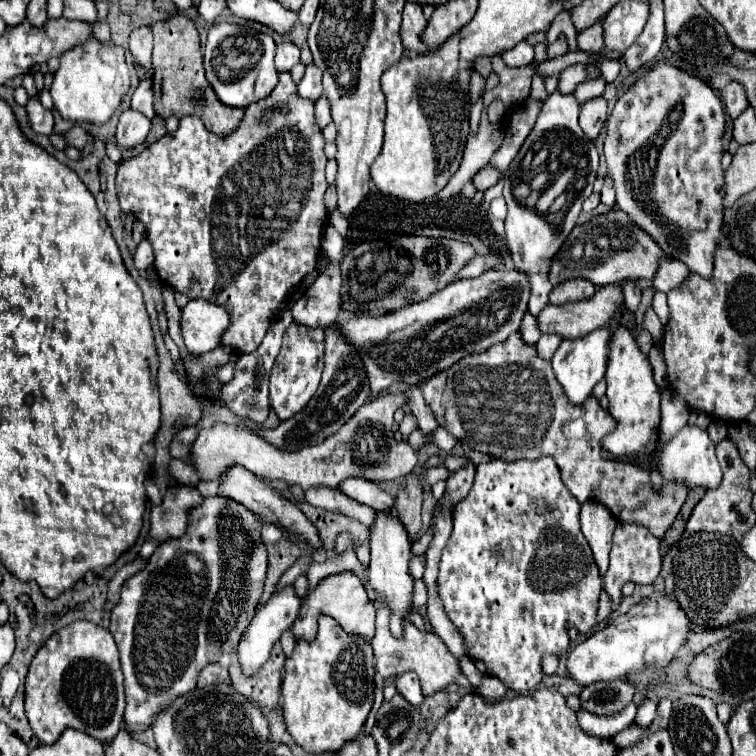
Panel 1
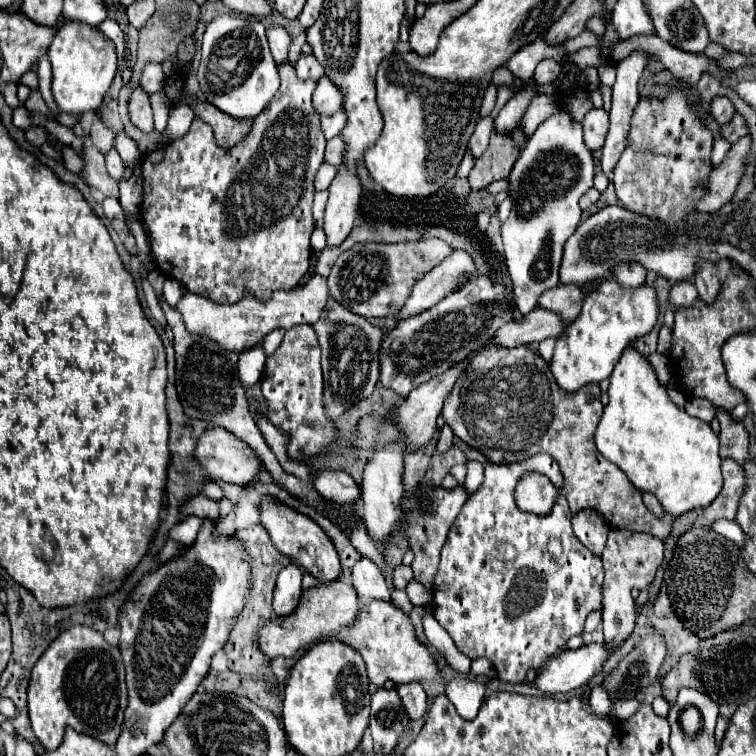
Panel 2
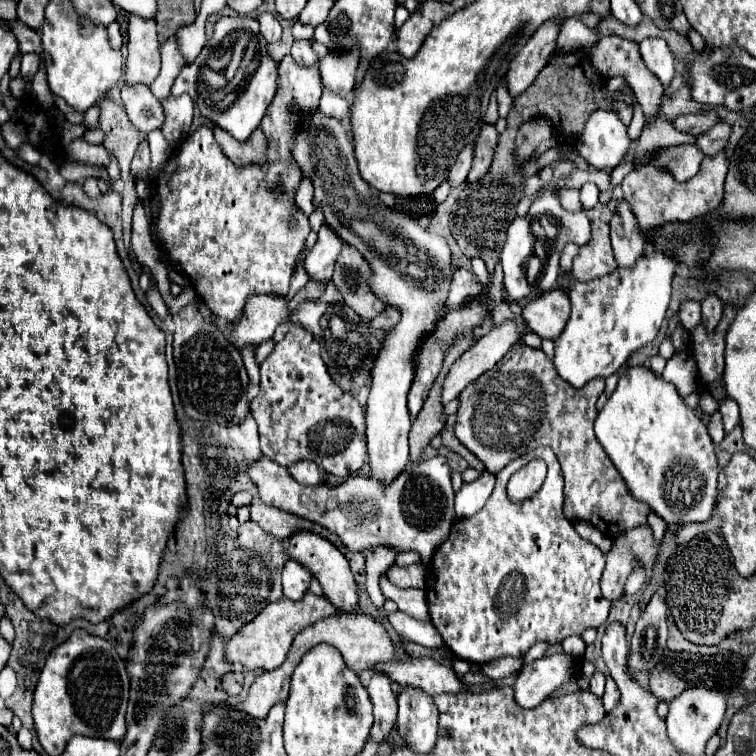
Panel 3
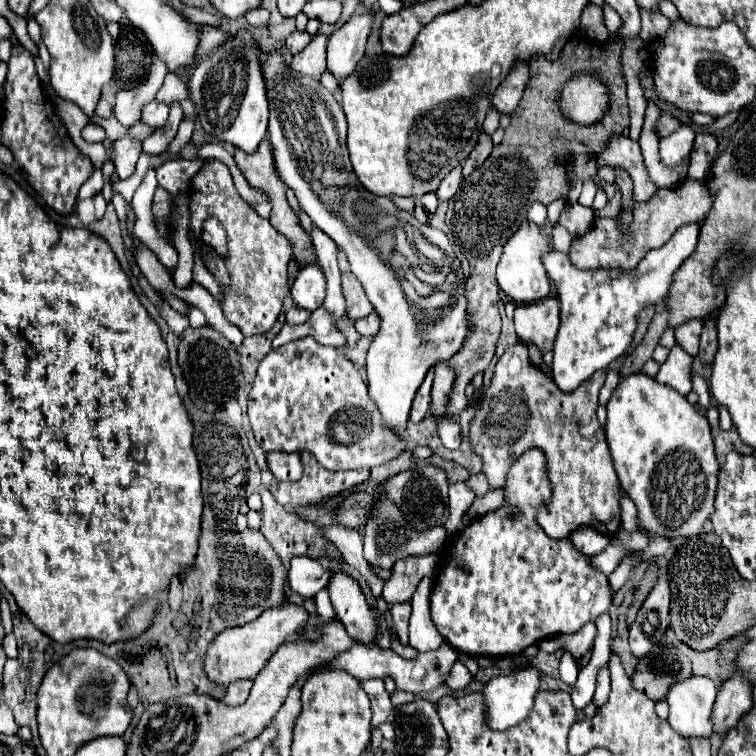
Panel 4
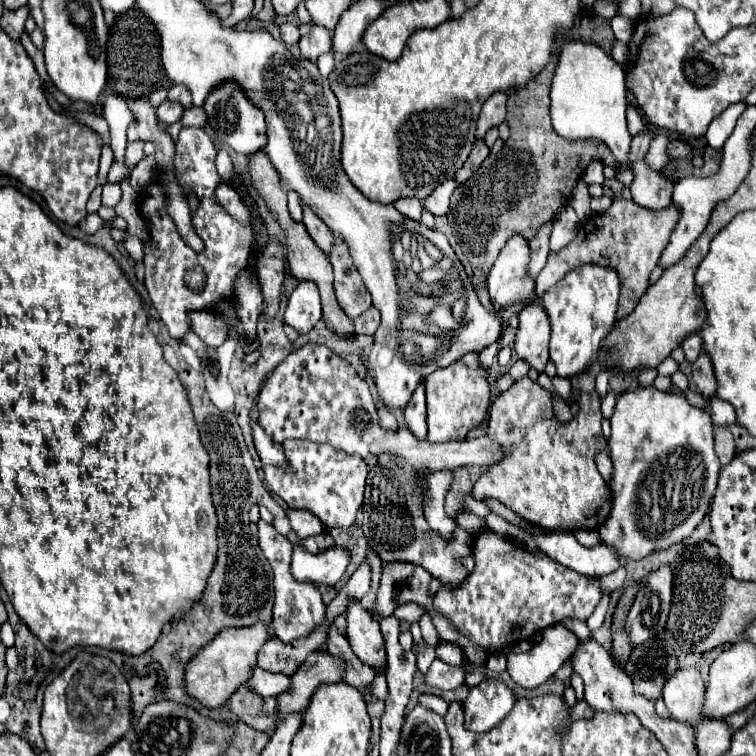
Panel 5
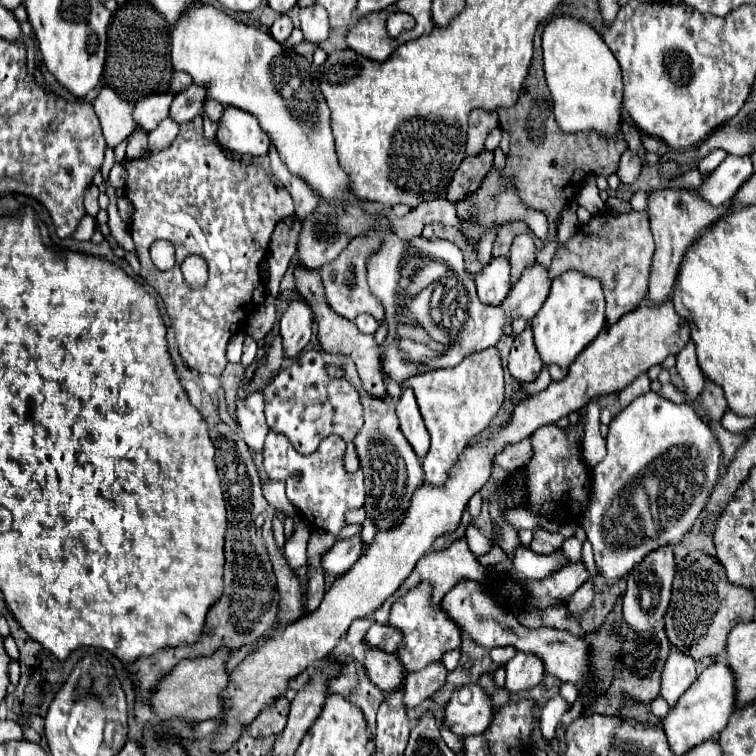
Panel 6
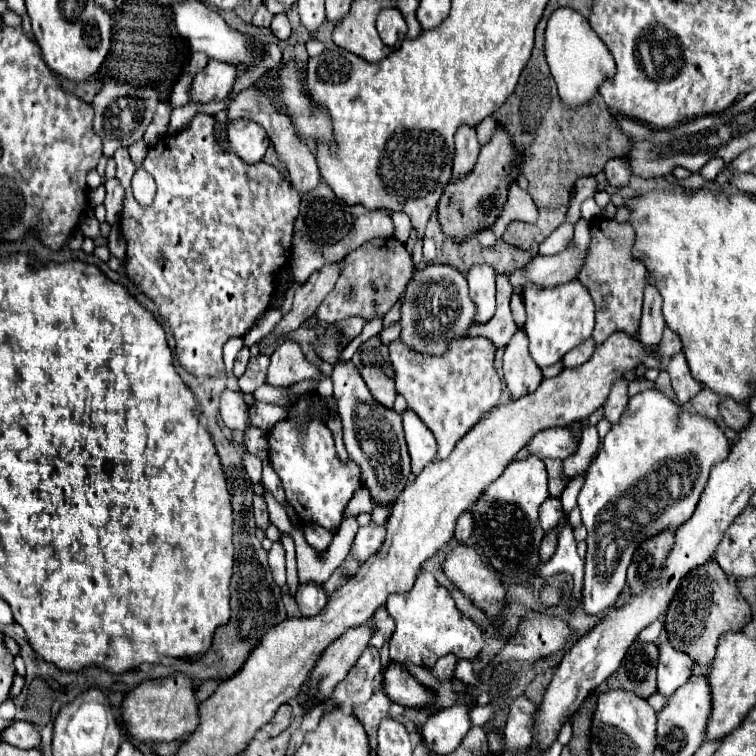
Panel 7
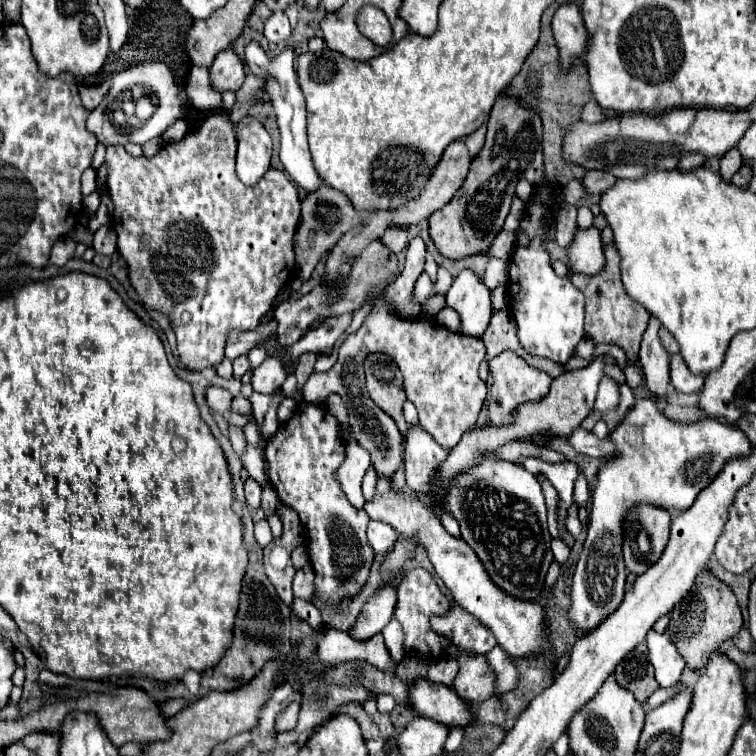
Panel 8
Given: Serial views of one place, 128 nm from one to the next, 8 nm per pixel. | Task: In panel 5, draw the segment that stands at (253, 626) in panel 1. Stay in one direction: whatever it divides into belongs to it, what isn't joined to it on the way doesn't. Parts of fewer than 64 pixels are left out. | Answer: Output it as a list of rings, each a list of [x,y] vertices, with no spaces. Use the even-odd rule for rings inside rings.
[[[294,546],[290,572],[298,582],[312,582],[316,586],[334,586],[348,566],[348,556],[350,550],[342,546],[330,548],[320,554],[308,554],[302,548]]]

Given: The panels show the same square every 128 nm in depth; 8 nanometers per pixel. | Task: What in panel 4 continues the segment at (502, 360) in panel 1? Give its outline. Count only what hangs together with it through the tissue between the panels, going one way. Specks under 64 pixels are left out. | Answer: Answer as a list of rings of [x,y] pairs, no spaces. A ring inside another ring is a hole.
[[[524,344],[512,348],[518,348],[518,354],[510,354],[508,376],[500,370],[494,372],[492,384],[480,396],[480,408],[470,422],[468,434],[472,450],[482,458],[490,488],[502,488],[510,464],[522,452],[538,446],[546,452],[554,486],[552,502],[538,514],[544,532],[552,538],[564,538],[580,526],[592,526],[604,536],[614,536],[622,524],[622,488],[612,466],[604,428],[596,418],[598,392],[606,372],[594,372],[580,388],[566,394],[542,368],[530,364]]]

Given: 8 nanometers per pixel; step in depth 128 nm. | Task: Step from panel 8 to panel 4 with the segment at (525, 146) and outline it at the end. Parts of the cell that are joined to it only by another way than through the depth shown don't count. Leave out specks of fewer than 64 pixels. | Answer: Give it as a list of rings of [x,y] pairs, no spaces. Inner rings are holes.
[[[482,132],[480,134],[480,138],[478,138],[478,144],[476,144],[476,148],[470,152],[470,156],[466,158],[466,162],[464,162],[464,176],[468,176],[468,174],[472,174],[480,164],[484,164],[484,160],[490,156],[490,152],[492,152],[492,138],[490,138],[490,134],[486,134],[486,132]]]

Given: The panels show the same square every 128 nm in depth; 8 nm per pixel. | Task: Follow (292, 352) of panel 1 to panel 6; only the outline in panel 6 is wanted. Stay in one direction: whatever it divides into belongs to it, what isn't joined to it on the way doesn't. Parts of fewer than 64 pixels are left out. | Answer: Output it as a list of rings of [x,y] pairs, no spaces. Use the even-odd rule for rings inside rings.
[[[306,350],[296,360],[292,360],[290,366],[282,368],[276,378],[266,386],[264,402],[268,426],[274,432],[284,434],[302,454],[314,452],[320,440],[330,434],[336,434],[346,442],[354,442],[356,432],[360,432],[364,424],[360,392],[346,376],[330,376],[328,364],[318,350]],[[524,438],[516,444],[508,444],[508,448],[504,448],[504,452],[498,452],[496,460],[492,464],[500,466],[504,470],[516,470],[522,464],[526,464],[528,458],[530,458],[530,440]]]

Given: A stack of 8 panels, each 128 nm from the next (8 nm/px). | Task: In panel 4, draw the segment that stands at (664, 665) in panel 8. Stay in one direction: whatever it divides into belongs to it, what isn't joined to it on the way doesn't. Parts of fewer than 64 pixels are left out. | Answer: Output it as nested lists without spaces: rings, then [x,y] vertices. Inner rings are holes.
[[[692,676],[676,682],[668,690],[670,716],[668,724],[682,738],[712,736],[712,708],[718,696],[718,686],[704,676]]]

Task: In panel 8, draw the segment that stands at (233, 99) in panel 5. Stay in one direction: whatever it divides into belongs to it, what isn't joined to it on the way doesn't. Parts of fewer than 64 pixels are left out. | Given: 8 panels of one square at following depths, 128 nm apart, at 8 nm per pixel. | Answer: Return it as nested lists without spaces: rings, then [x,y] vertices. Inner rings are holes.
[[[242,118],[236,124],[236,170],[246,186],[254,186],[270,168],[272,138],[256,118]]]

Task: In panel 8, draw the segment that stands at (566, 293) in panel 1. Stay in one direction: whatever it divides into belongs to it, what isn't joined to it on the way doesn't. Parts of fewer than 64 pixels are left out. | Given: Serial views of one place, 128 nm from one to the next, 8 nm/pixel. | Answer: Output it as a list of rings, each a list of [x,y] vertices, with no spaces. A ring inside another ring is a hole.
[[[508,350],[508,352],[502,352],[500,356],[496,356],[492,362],[490,362],[490,374],[492,374],[492,384],[490,384],[490,422],[494,424],[504,424],[508,422],[508,414],[522,402],[528,402],[528,400],[538,400],[542,398],[548,388],[550,388],[550,382],[552,378],[542,372],[542,370],[536,370],[532,366],[528,366],[528,362],[524,358],[520,358],[516,352]]]

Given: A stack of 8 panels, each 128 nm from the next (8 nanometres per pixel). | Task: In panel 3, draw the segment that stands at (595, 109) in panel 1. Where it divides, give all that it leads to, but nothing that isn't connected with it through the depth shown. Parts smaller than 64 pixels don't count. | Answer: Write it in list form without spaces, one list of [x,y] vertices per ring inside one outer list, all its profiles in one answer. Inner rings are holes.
[[[612,110],[592,112],[584,132],[578,136],[578,152],[598,170],[612,170],[628,152],[626,126]]]

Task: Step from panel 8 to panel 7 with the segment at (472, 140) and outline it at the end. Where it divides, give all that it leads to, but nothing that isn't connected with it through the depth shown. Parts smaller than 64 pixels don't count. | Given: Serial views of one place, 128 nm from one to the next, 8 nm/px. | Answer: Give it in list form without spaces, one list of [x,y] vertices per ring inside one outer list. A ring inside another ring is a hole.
[[[490,116],[490,118],[486,118],[484,122],[480,122],[478,124],[478,142],[480,144],[486,144],[488,140],[490,140],[490,136],[494,136],[494,130],[496,130],[496,120]]]

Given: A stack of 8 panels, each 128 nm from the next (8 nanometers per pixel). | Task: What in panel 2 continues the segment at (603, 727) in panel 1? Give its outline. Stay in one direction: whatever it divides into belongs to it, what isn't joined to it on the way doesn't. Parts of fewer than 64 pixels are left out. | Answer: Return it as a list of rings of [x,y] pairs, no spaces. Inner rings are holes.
[[[594,688],[592,690],[592,694],[590,694],[590,706],[592,706],[592,712],[596,716],[600,716],[600,718],[602,716],[608,718],[612,714],[612,704],[610,704],[610,700],[608,700],[608,696],[606,696],[606,692],[602,688]]]

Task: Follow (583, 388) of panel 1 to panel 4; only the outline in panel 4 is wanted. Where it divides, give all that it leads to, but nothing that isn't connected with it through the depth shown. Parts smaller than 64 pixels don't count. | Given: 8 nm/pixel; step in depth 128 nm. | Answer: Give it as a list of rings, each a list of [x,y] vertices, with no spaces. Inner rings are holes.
[[[686,224],[656,250],[650,250],[634,270],[600,268],[594,272],[578,270],[562,252],[544,254],[548,276],[558,288],[560,330],[554,342],[552,378],[562,392],[576,390],[596,370],[608,370],[632,346],[642,310],[668,298],[672,278],[680,264],[694,252],[698,242],[698,224]]]

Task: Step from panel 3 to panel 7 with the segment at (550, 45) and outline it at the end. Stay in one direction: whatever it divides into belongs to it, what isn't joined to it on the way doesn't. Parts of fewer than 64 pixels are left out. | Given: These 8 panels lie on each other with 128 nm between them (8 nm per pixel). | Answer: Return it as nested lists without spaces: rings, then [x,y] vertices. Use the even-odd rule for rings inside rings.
[[[460,126],[456,132],[456,156],[454,156],[454,168],[452,168],[452,178],[460,178],[468,174],[480,154],[480,144],[476,136],[476,128],[472,126]]]

